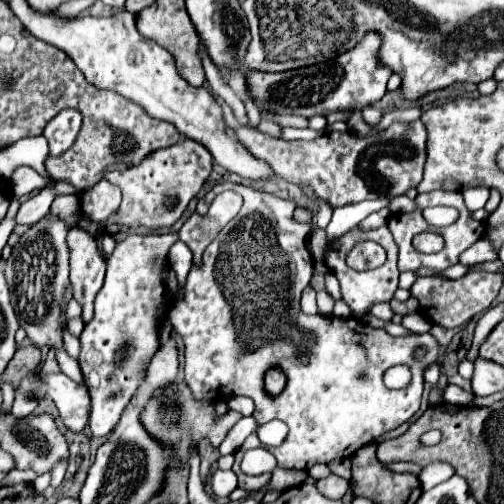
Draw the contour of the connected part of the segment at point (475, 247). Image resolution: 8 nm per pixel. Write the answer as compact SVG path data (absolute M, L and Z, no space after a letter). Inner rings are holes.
M480 238L480 242L474 242L468 250L464 250L464 254L460 256L462 264L466 266L474 266L474 264L482 264L482 262L488 262L488 260L494 260L496 254L492 250L492 246L488 244L486 238Z

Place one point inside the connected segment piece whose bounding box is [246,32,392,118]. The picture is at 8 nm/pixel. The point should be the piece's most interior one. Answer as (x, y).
(354, 80)

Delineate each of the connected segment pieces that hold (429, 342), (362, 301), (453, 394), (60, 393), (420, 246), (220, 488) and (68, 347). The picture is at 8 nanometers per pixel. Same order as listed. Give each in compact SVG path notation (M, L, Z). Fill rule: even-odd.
M220 182L200 202L198 214L206 214L216 194L234 190L244 194L244 206L234 220L230 220L216 240L206 248L202 266L192 266L186 280L184 300L176 300L168 320L172 328L184 338L184 372L186 384L192 388L194 398L224 398L224 396L248 396L254 400L254 420L258 426L278 418L288 424L290 434L278 448L270 448L280 468L310 470L314 464L328 464L332 460L348 458L362 446L376 442L384 432L394 430L406 422L420 408L424 368L436 360L438 342L430 334L390 336L384 330L370 328L358 318L336 316L308 316L300 310L300 292L312 276L312 254L308 250L308 224L292 222L296 204L292 200L278 198L268 192L254 190L244 184ZM426 348L422 358L416 358L416 350ZM406 364L412 370L412 382L406 390L390 390L384 386L382 376L390 366ZM270 368L286 372L286 388L280 396L272 398L264 390L264 374ZM364 372L364 378L358 374Z
M354 226L350 232L346 232L344 236L332 240L328 244L328 250L324 254L324 262L328 266L328 270L338 278L340 282L340 288L342 288L342 300L350 306L352 312L366 312L370 304L374 302L388 302L392 300L392 294L396 292L398 288L398 268L396 268L396 256L398 256L398 250L396 250L396 244L394 244L394 238L392 238L392 232L388 230L388 226L380 226L376 230L360 230L358 226ZM358 240L374 240L378 242L380 246L386 248L388 252L388 262L390 264L384 264L376 270L366 270L366 272L358 272L358 270L352 270L348 264L346 264L346 252L358 242Z
M448 386L446 392L444 392L444 400L450 402L450 404L456 404L456 406L468 406L468 404L474 402L474 394L466 392L458 386Z
M50 374L46 378L24 378L20 388L16 390L16 400L14 400L14 406L12 406L12 414L18 416L18 418L26 418L28 414L32 414L32 410L36 408L36 394L46 394L54 400L56 408L60 410L60 416L62 416L62 422L68 430L72 432L82 432L88 424L88 414L90 414L90 396L88 396L88 388L78 384L78 382L72 382L66 374Z
M422 232L422 234L416 234L416 238L412 240L412 246L418 250L418 252L440 252L444 248L444 238L436 232Z
M216 470L212 474L212 490L216 496L228 496L236 488L236 474L232 470Z
M68 326L64 328L64 334L62 334L62 342L64 342L64 350L72 356L72 358L78 358L78 346L80 346L80 342L78 342L78 338L76 336L72 336L70 334L70 330L68 330Z

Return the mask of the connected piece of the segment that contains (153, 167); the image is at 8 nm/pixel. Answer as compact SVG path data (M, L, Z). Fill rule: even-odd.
M182 138L178 144L170 148L152 152L138 166L132 166L124 172L106 172L104 178L122 190L122 204L108 220L100 222L100 230L114 236L124 232L128 234L138 226L146 226L146 228L172 226L182 216L188 202L198 194L198 190L210 176L212 166L214 166L214 160L202 144ZM168 200L176 200L176 204L170 210L166 206Z

